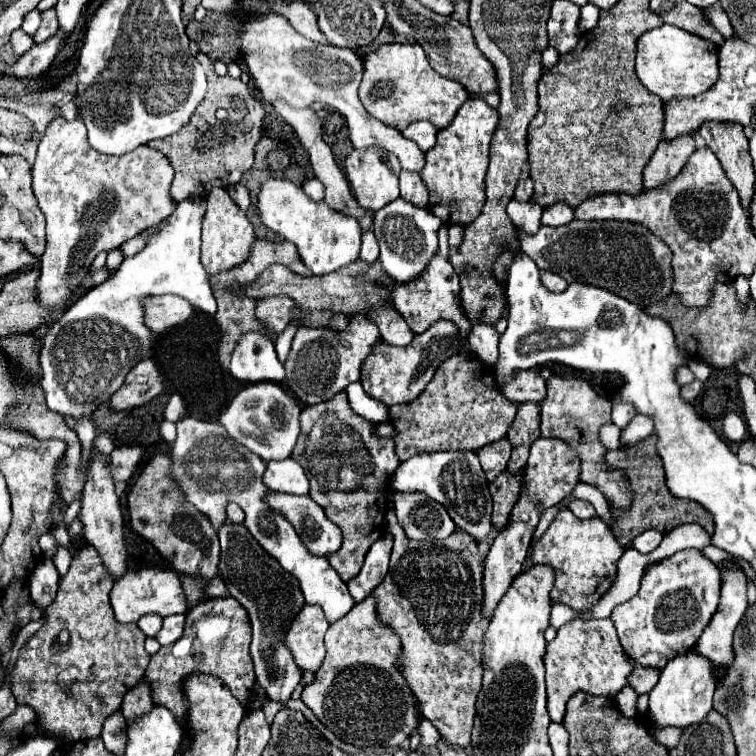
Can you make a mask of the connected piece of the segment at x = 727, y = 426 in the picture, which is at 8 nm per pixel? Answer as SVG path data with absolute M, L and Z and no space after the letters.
M728 413L724 417L724 435L730 441L740 443L744 439L744 435L746 435L746 423L744 423L744 419L740 415L736 415L736 413Z

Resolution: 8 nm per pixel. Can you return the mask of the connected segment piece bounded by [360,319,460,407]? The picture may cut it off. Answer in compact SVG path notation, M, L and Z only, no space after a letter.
M444 319L434 323L430 329L426 329L426 333L416 335L414 341L406 347L386 345L386 341L378 339L378 343L372 347L370 355L362 363L360 383L370 397L384 403L386 407L392 407L398 403L410 403L430 383L438 365L458 353L458 345L460 345L458 327L452 321L444 321Z

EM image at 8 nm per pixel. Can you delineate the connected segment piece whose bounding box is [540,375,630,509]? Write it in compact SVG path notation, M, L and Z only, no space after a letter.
M552 375L546 381L546 397L540 403L542 409L542 437L558 437L570 443L580 459L582 459L582 471L580 481L598 487L610 505L618 505L618 509L630 509L630 481L622 477L622 473L614 473L614 469L606 469L606 447L600 441L600 427L608 425L612 403L608 397L596 393L596 389L586 379L564 379Z

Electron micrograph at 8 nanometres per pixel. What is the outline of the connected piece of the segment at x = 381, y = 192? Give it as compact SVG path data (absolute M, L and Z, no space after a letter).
M364 149L364 151L352 151L346 157L346 177L354 189L356 201L362 207L368 207L372 211L382 209L386 203L394 201L400 191L398 191L398 175L400 175L402 167L398 165L398 159L390 153L386 153L386 149Z

